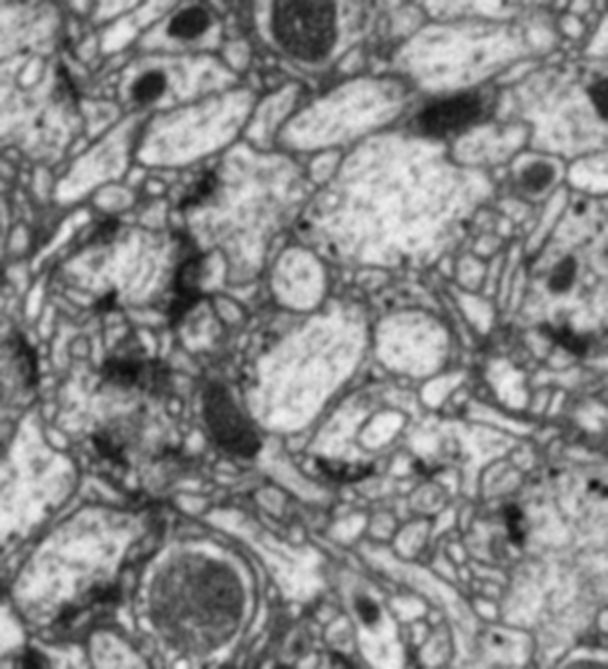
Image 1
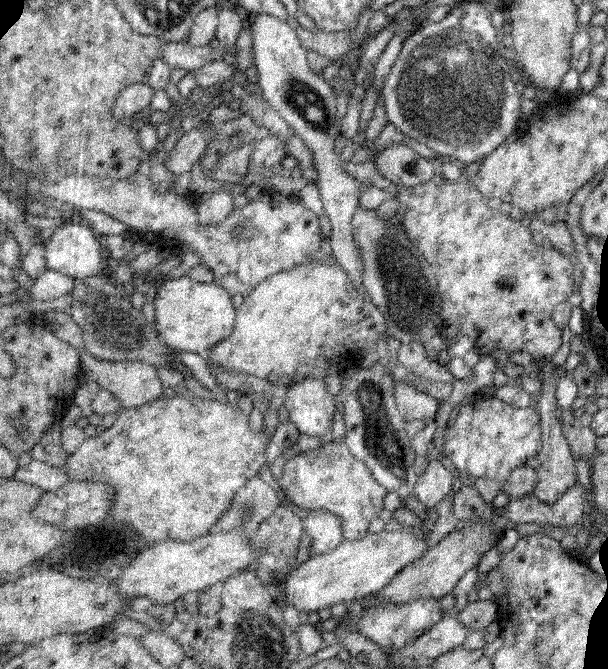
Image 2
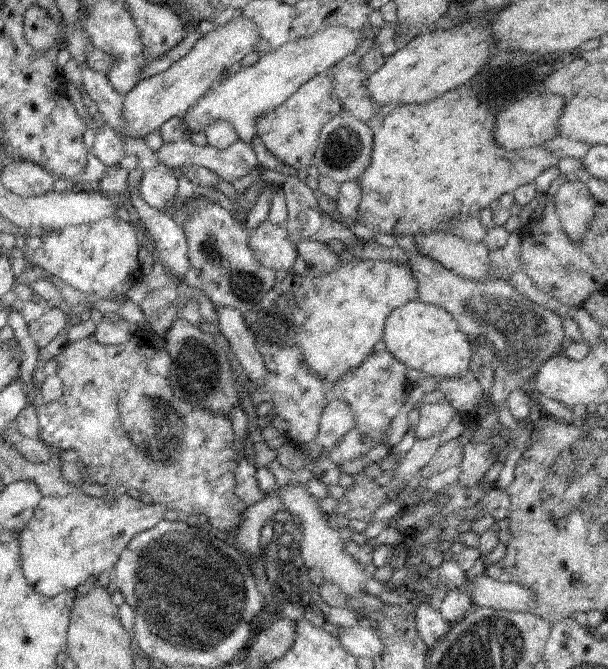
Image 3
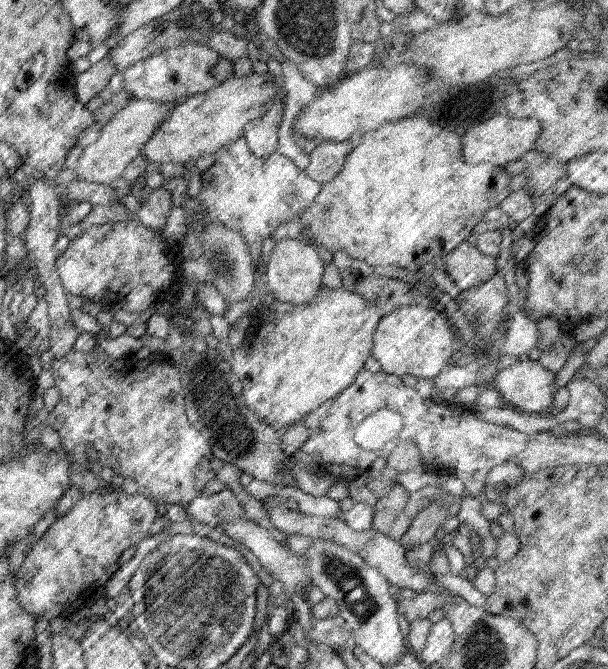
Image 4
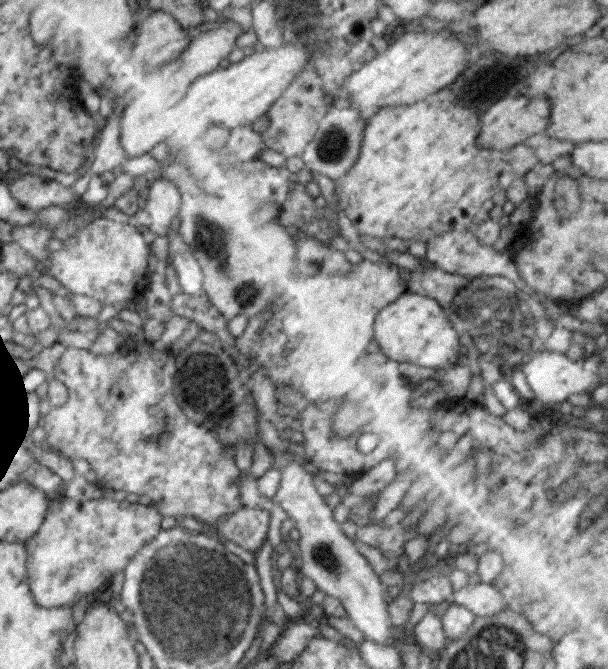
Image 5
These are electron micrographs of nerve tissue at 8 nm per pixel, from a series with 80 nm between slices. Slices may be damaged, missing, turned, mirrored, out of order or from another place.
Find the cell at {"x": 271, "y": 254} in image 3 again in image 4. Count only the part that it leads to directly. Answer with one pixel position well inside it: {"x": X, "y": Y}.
{"x": 294, "y": 272}

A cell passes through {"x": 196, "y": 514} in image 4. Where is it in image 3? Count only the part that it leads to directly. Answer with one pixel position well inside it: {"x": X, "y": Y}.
{"x": 249, "y": 538}

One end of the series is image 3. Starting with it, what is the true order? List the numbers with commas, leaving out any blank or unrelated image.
3, 5, 2, 4, 1

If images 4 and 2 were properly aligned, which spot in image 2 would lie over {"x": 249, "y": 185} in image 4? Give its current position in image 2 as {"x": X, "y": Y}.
{"x": 339, "y": 490}

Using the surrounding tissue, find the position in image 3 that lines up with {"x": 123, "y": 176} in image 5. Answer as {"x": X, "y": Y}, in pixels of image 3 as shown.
{"x": 118, "y": 170}

